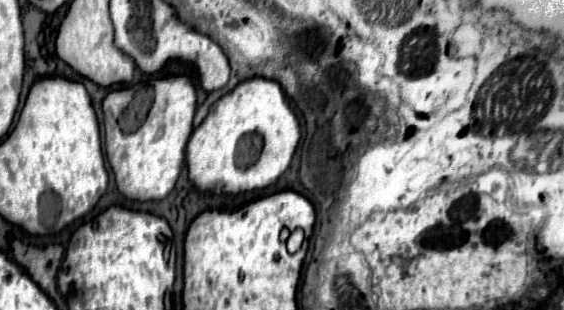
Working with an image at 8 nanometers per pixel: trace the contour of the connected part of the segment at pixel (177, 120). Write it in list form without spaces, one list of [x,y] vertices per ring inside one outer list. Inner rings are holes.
[[[166,75],[156,79],[156,99],[144,125],[136,133],[122,133],[118,127],[120,113],[128,107],[126,89],[110,91],[104,101],[104,129],[106,129],[106,157],[116,177],[118,191],[134,201],[164,199],[176,185],[184,165],[186,143],[192,133],[196,111],[196,87],[190,75]]]

